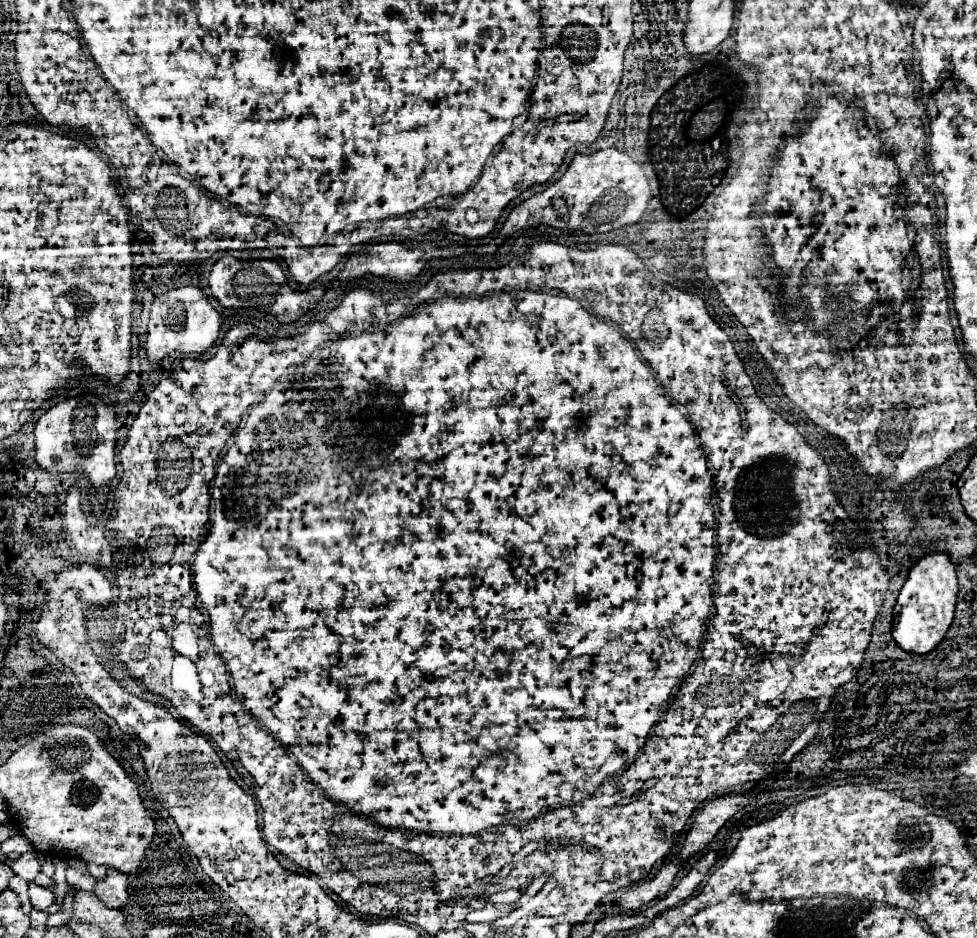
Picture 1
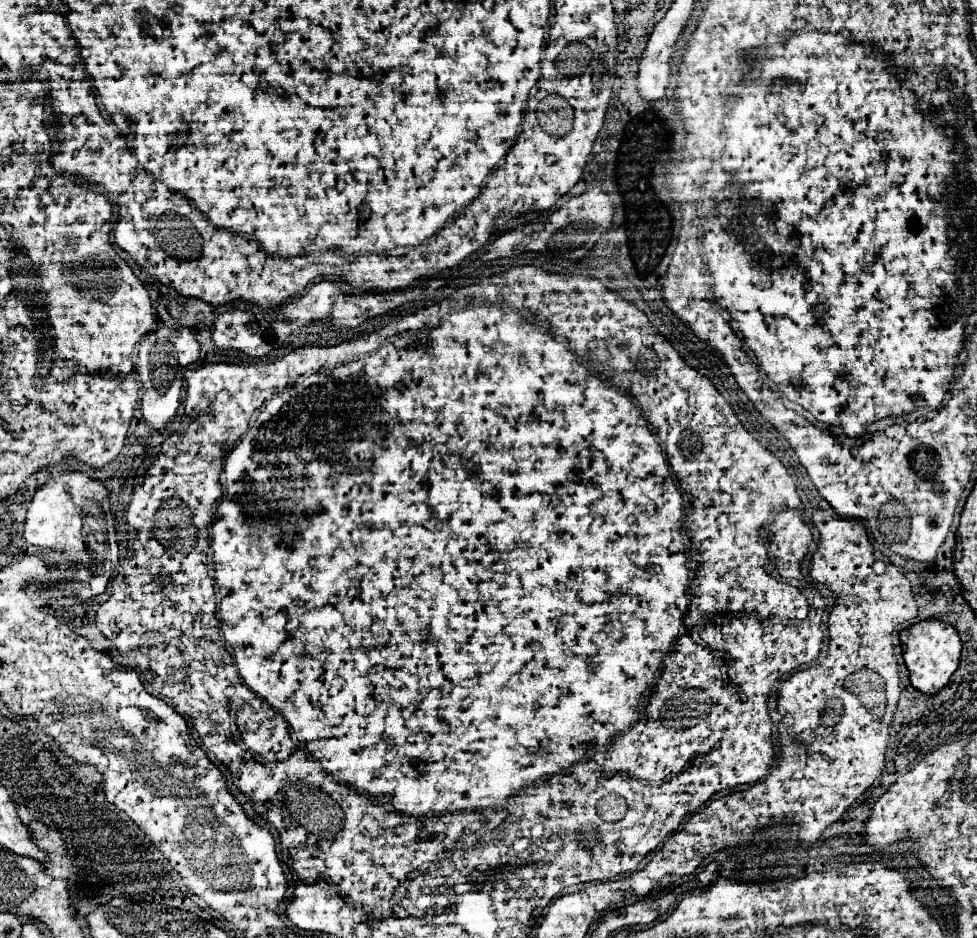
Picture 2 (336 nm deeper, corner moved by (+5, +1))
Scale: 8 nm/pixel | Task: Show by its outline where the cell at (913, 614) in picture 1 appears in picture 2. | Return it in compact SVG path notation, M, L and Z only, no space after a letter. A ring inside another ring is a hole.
M921 621L899 635L901 639L901 649L903 649L903 659L911 675L911 685L921 691L923 695L937 695L951 679L951 675L959 667L959 657L961 657L961 639L955 627L947 627L943 621Z

